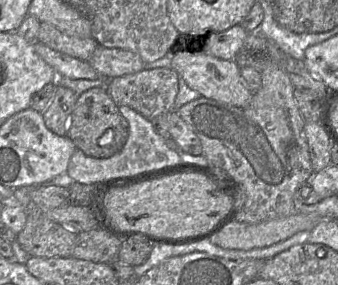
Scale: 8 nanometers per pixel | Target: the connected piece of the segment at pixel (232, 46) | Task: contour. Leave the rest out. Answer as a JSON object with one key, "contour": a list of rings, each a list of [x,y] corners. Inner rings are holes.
{"contour":[[[238,24],[223,32],[205,33],[204,39],[195,40],[195,43],[187,48],[186,45],[179,45],[175,48],[179,50],[203,51],[219,59],[234,60],[248,36],[249,33],[241,24]]]}

